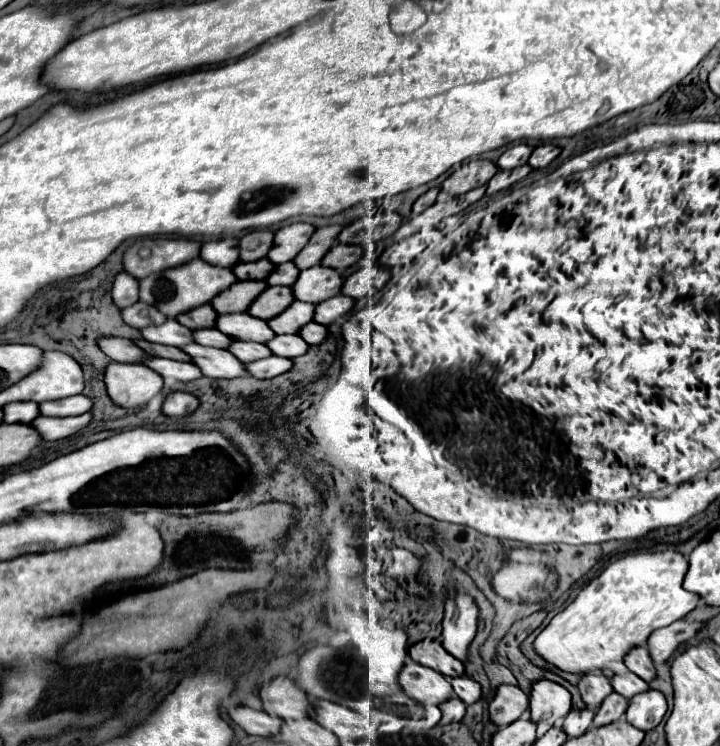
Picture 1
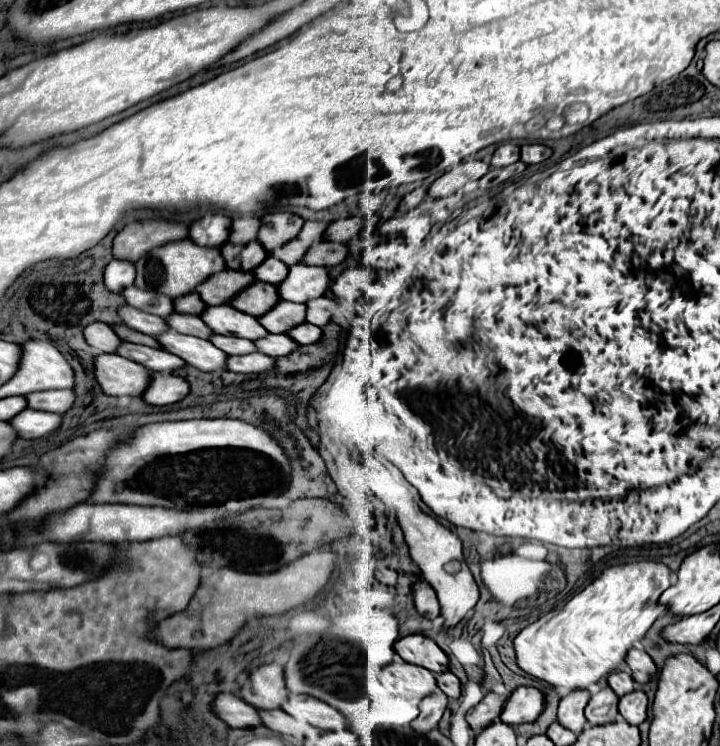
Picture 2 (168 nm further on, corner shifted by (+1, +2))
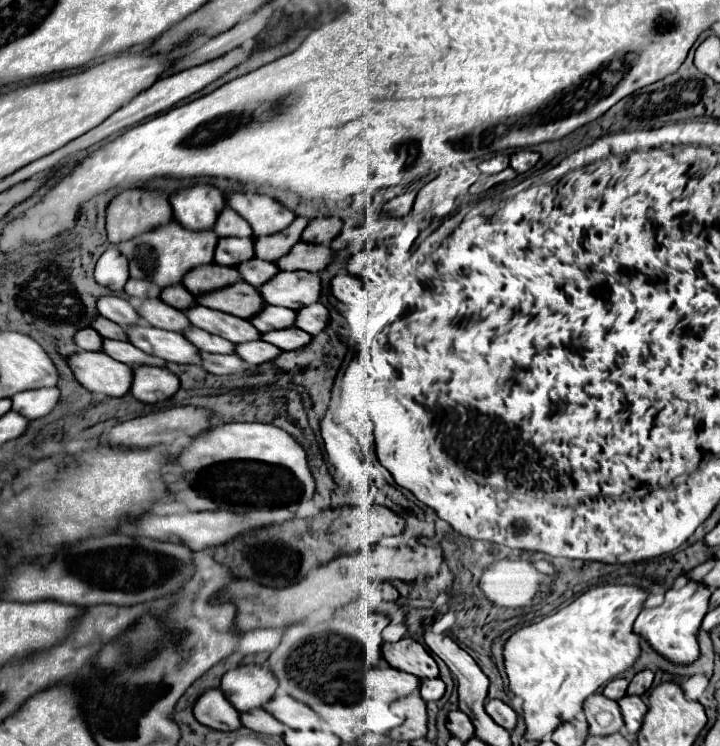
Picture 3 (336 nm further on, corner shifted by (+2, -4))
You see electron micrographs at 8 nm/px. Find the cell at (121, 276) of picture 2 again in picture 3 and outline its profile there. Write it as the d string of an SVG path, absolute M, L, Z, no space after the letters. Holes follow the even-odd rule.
M107 248L95 264L95 280L113 292L123 290L129 278L127 258L117 248Z

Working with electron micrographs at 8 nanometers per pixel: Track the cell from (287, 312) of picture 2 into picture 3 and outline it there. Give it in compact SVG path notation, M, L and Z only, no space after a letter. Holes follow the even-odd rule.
M265 304L263 310L259 314L255 314L249 322L261 332L269 332L269 330L281 330L281 328L291 328L295 322L297 312L289 310L289 308L279 308L279 306L271 306Z

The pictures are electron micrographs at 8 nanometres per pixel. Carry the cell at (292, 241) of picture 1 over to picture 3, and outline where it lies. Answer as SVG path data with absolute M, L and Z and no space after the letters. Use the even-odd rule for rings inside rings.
M231 192L227 194L227 206L233 208L251 224L253 236L275 234L277 230L283 230L285 226L289 226L289 222L293 222L295 218L291 210L287 210L275 198L263 196L263 194Z

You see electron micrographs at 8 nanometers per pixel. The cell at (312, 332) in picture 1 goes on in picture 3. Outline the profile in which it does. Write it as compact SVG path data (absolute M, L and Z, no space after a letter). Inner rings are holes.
M291 326L289 330L271 330L267 334L261 334L261 340L271 342L279 350L299 350L311 342L311 334L305 334L303 330Z

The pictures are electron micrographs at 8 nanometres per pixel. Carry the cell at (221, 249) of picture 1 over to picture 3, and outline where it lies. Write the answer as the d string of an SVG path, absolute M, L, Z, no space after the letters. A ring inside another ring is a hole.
M195 184L181 188L169 198L173 218L189 230L211 230L217 214L225 208L221 190L209 184Z

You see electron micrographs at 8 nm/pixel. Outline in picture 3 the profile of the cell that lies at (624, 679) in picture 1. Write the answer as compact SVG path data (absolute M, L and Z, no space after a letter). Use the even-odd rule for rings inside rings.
M615 678L615 680L611 680L611 682L605 686L603 694L605 694L607 698L611 698L611 700L621 700L621 698L625 696L627 686L629 686L629 682L627 682L625 678Z

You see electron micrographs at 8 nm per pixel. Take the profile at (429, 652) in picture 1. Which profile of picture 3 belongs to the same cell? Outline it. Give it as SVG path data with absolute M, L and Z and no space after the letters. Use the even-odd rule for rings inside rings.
M401 638L393 644L383 644L383 658L397 670L415 674L417 678L437 678L439 668L433 656L413 638Z

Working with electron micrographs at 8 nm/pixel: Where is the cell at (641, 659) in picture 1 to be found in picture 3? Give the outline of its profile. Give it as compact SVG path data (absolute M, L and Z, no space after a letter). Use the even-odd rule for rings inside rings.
M643 670L643 672L637 672L627 688L627 694L645 694L649 688L651 688L651 682L653 682L653 672L651 670Z

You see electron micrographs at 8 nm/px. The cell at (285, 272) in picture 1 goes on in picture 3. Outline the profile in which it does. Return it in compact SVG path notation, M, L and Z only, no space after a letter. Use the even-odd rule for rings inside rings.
M251 258L247 262L241 262L237 266L237 270L241 272L241 278L251 284L251 286L261 286L263 282L267 282L269 278L273 278L277 274L277 268L273 262L265 262L265 260L257 260L257 258Z

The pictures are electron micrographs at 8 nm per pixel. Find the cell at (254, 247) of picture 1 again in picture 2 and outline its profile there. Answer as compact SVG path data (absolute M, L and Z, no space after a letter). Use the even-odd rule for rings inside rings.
M236 218L230 228L230 242L232 244L250 244L258 238L260 220L258 218Z

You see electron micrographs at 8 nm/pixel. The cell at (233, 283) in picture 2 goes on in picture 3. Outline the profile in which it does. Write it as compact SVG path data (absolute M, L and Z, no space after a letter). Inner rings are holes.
M215 262L211 264L203 264L203 266L195 266L193 270L189 270L183 276L183 286L193 294L205 294L211 290L217 290L221 286L231 286L235 282L239 282L241 276L237 272L237 268L233 266L219 266Z

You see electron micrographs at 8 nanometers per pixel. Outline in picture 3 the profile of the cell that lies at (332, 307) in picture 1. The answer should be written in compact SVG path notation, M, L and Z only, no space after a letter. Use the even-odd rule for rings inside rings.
M321 302L301 308L295 318L295 326L299 330L305 330L311 336L319 334L327 326L327 322L329 322L329 310Z

